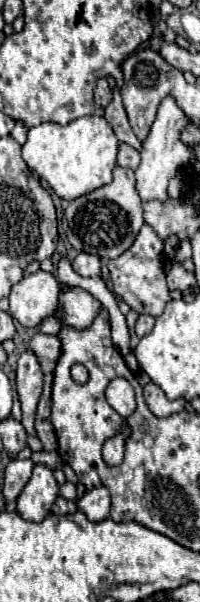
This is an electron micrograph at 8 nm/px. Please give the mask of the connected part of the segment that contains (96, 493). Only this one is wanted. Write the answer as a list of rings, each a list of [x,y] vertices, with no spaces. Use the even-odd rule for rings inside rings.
[[[94,486],[92,490],[86,490],[84,496],[78,500],[78,508],[92,522],[100,522],[100,520],[108,518],[108,512],[110,512],[110,492],[108,492],[108,488],[106,486]]]

